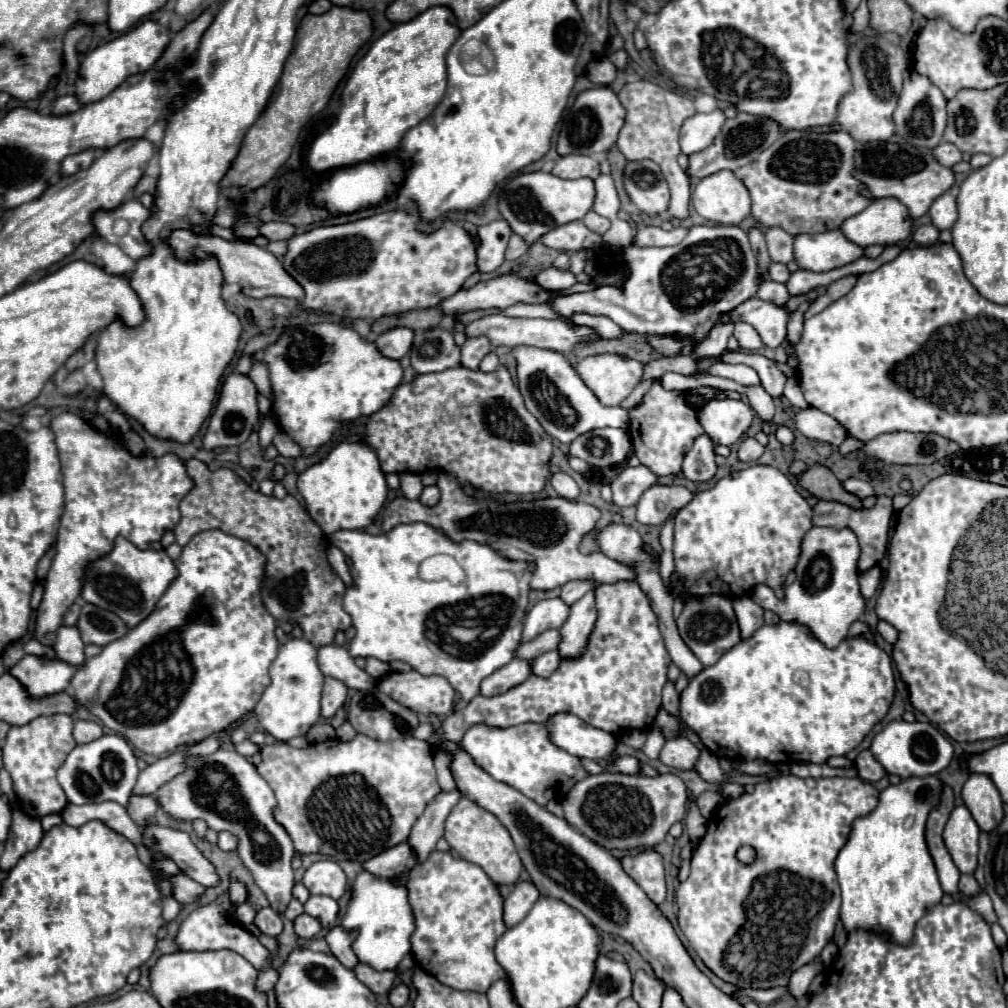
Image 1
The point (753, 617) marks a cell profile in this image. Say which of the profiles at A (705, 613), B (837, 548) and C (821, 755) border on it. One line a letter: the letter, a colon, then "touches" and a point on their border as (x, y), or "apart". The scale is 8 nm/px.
A: touches (736, 619)
B: touches (756, 603)
C: touches (753, 633)

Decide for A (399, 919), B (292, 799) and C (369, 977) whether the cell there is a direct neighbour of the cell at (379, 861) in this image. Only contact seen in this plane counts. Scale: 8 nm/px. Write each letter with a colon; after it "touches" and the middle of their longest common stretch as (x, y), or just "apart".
A: touches (377, 874)
B: touches (383, 851)
C: apart

